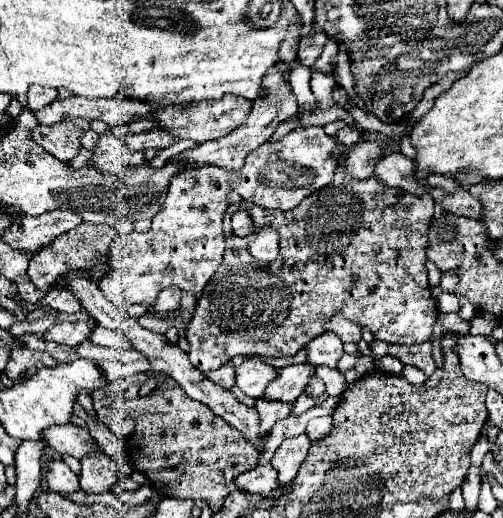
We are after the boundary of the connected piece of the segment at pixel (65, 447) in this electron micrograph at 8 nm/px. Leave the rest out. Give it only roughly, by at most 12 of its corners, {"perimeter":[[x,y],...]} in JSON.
{"perimeter":[[54,425],[44,443],[60,455],[82,459],[98,451],[86,427]]}

